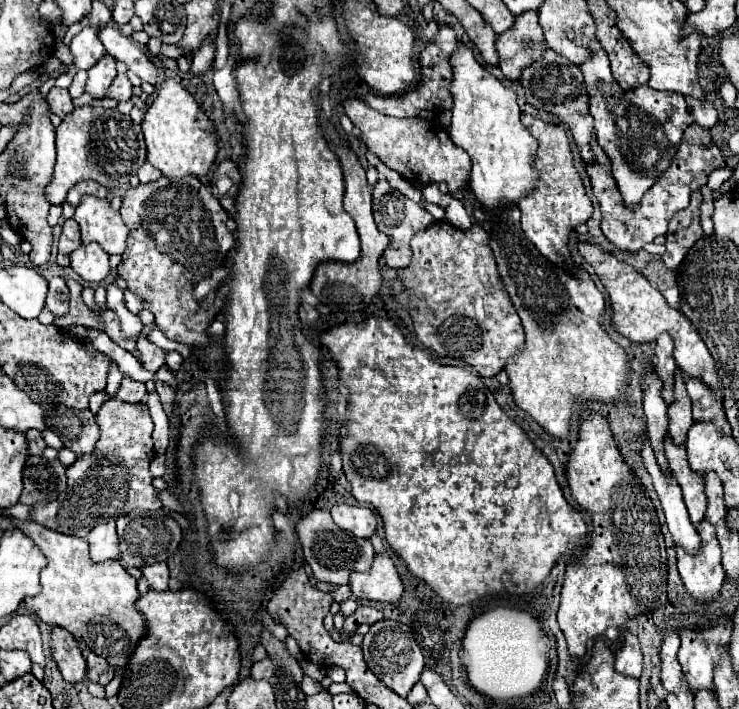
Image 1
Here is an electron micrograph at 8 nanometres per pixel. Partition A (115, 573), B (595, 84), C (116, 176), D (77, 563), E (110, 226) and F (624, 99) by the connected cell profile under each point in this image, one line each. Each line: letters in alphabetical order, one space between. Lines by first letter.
A D
B F
C
E

